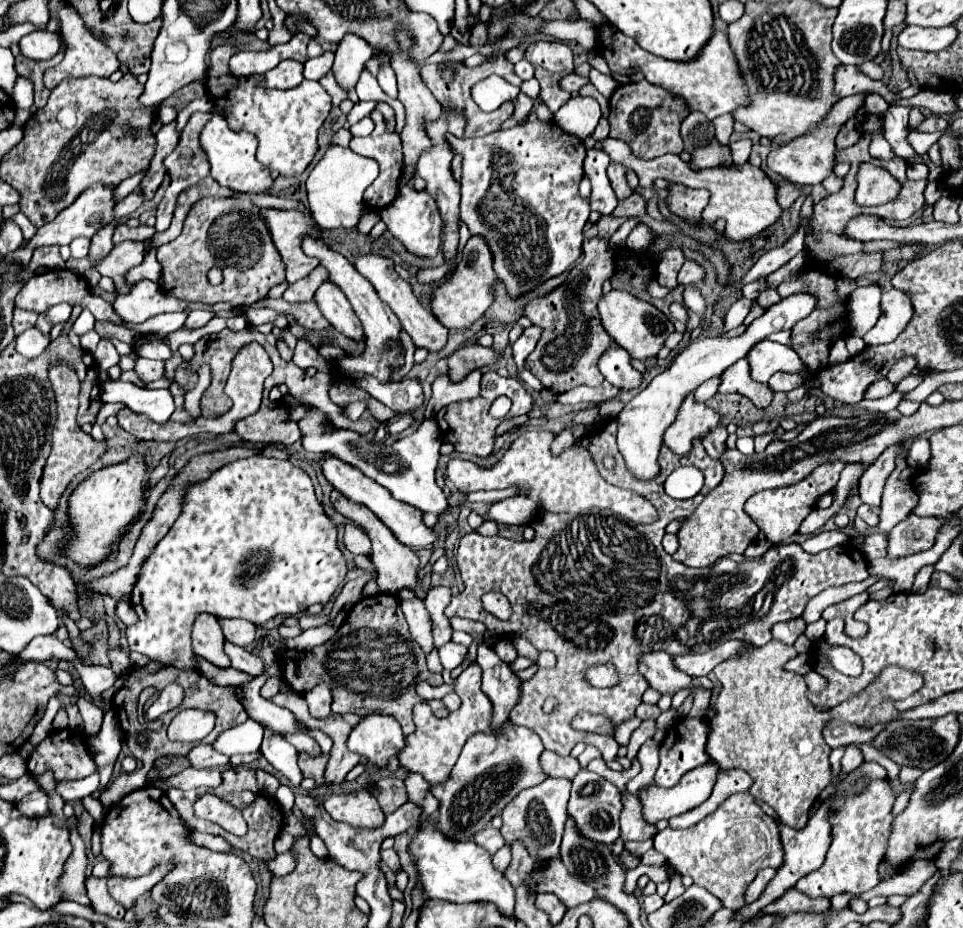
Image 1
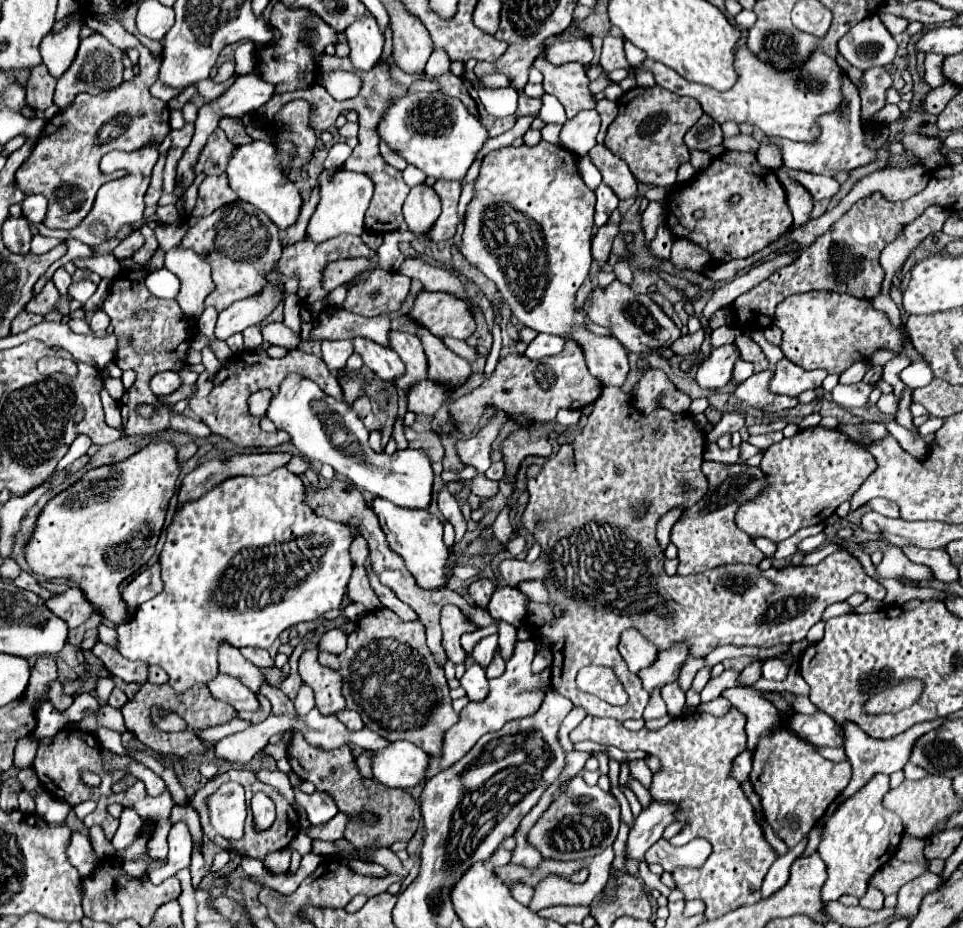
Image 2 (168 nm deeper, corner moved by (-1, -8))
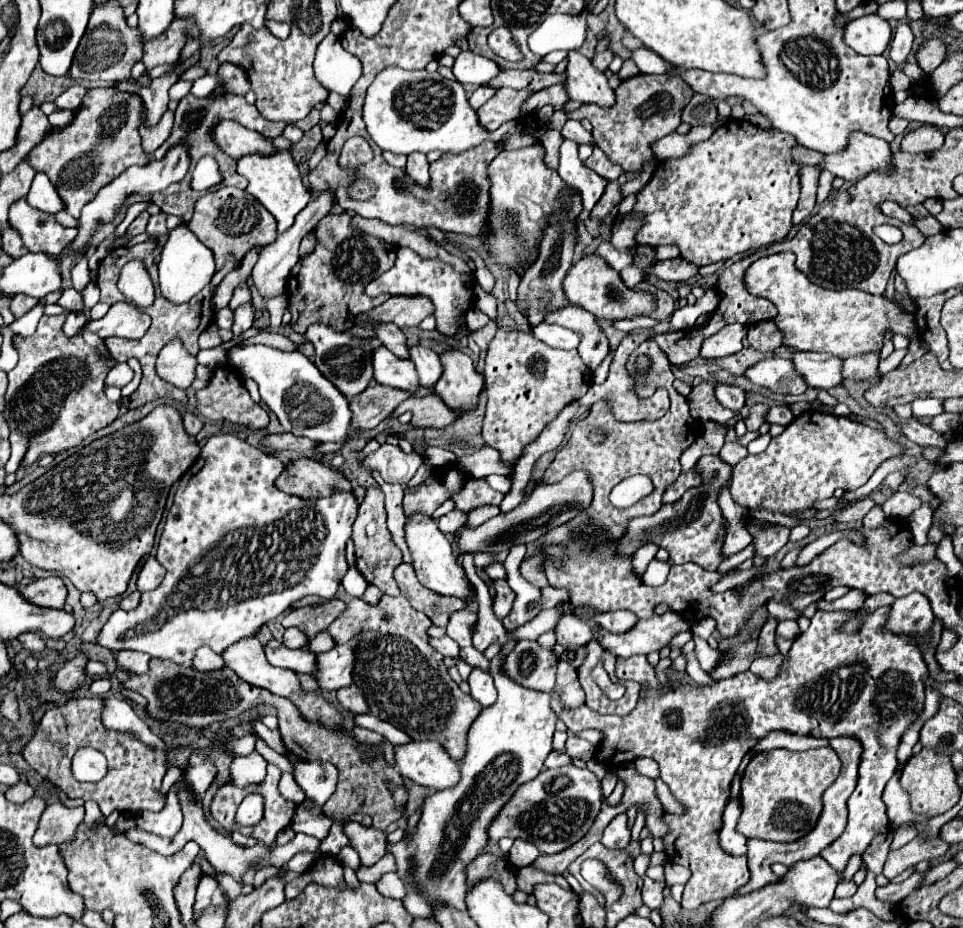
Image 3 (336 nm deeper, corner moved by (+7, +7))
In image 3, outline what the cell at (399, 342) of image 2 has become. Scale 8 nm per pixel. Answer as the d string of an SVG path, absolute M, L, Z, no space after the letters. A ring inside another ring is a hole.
M422 345L408 347L408 351L410 351L410 361L416 365L420 385L432 387L440 379L440 371L442 371L438 355L432 349Z

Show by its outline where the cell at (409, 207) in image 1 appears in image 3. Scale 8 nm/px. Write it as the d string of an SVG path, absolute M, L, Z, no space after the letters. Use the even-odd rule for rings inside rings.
M412 153L408 155L408 163L406 163L406 173L408 177L422 189L432 191L432 183L430 183L430 175L428 175L428 161L426 155L420 153Z

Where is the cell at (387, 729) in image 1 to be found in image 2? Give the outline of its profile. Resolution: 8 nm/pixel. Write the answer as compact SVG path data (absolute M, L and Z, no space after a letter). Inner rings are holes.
M400 740L400 742L392 742L388 748L376 752L374 762L372 762L372 772L374 772L374 778L378 782L392 786L392 788L404 788L406 790L406 788L414 788L426 780L424 770L428 768L428 760L430 760L430 756L422 748L414 746L412 742Z

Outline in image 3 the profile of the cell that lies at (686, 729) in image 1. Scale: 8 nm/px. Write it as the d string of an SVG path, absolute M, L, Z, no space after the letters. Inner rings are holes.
M878 607L872 613L860 611L816 611L812 617L812 625L800 633L790 649L788 661L782 665L780 675L774 681L762 681L754 673L744 671L740 675L734 675L730 679L718 681L714 687L702 687L696 685L688 675L678 675L670 669L666 669L668 679L682 679L686 687L676 687L670 683L670 693L658 695L658 681L654 677L654 667L648 665L646 657L628 657L616 661L616 675L620 679L632 679L638 683L648 683L650 693L644 701L638 701L636 709L624 717L620 715L600 715L592 711L590 707L580 707L574 711L564 711L554 697L554 709L558 717L566 723L568 729L600 729L604 731L606 739L602 747L598 747L596 757L600 763L604 763L608 769L618 767L622 761L632 761L638 757L652 757L660 765L660 777L670 787L672 795L680 801L680 805L686 809L682 815L668 815L664 817L664 823L668 825L668 833L662 837L664 851L670 861L684 865L692 871L692 877L684 885L684 897L682 907L684 909L698 909L700 905L708 901L728 899L736 895L748 881L750 881L750 869L746 855L734 857L726 853L720 847L718 835L722 829L722 815L724 807L730 801L730 783L736 775L736 769L742 761L742 757L764 737L764 733L772 729L788 729L792 733L804 733L814 737L858 737L862 741L864 753L860 761L860 779L854 789L854 793L848 799L848 825L844 833L828 845L828 849L822 849L822 857L840 873L846 869L852 855L862 855L872 839L876 835L890 831L890 821L886 815L886 805L882 801L882 791L886 781L894 775L898 759L896 759L896 747L900 741L900 733L908 729L908 725L916 719L916 713L920 713L920 705L924 705L924 687L928 673L928 663L924 659L924 643L938 643L942 633L942 619L934 619L930 637L912 637L912 635L898 635L886 629L890 607ZM850 619L860 619L860 629L854 633L844 633L842 627ZM862 663L866 663L866 673L862 675ZM606 751L614 751L610 759L606 759Z

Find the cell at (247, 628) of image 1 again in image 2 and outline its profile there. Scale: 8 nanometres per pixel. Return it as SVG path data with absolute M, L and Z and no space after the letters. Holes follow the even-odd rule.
M240 648L240 652L244 652L244 656L260 668L274 668L274 658L270 658L270 654L262 648Z

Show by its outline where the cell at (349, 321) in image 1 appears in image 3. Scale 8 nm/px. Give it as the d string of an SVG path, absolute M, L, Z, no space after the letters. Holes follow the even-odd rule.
M376 347L372 351L372 365L374 365L374 379L382 385L408 391L414 391L420 385L412 361L400 359L384 347Z

